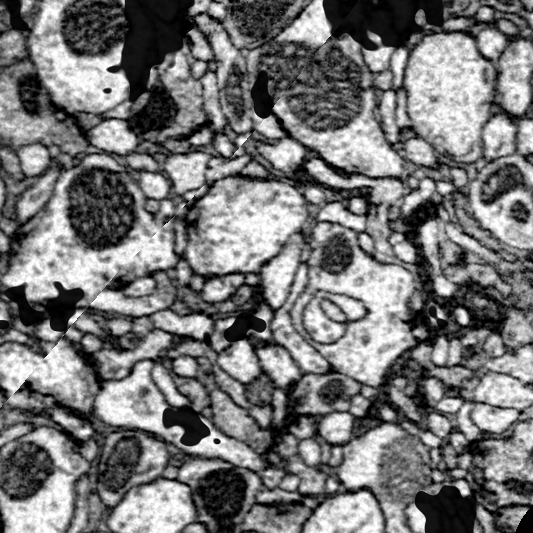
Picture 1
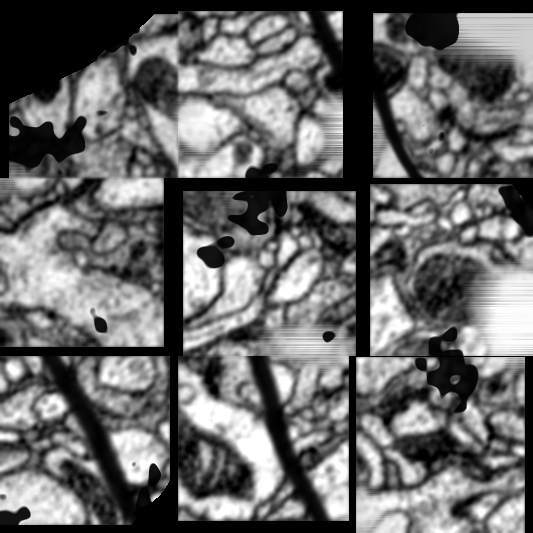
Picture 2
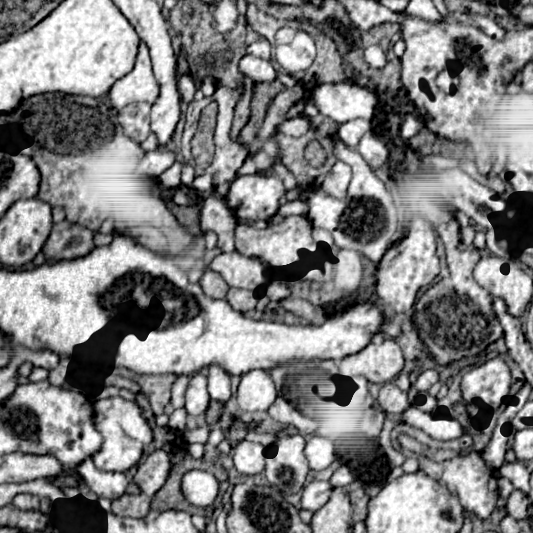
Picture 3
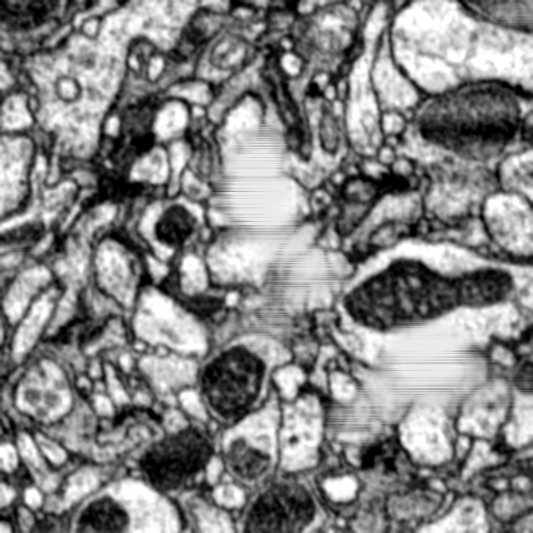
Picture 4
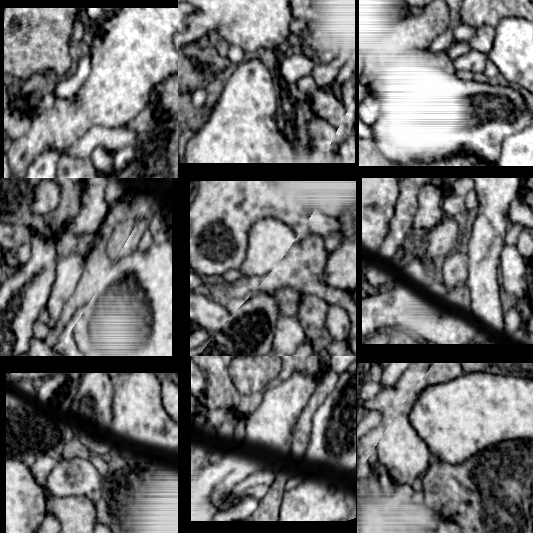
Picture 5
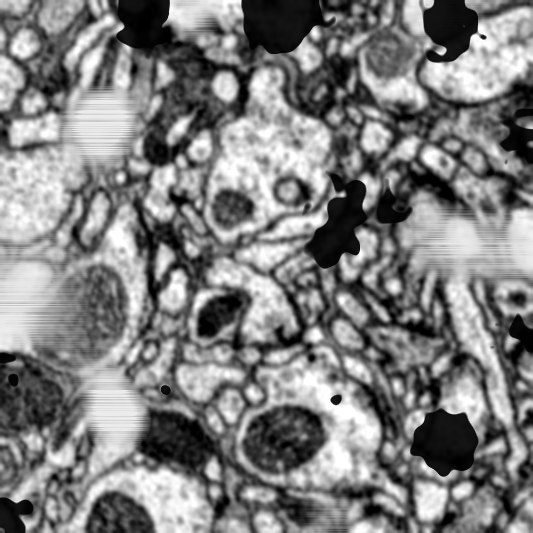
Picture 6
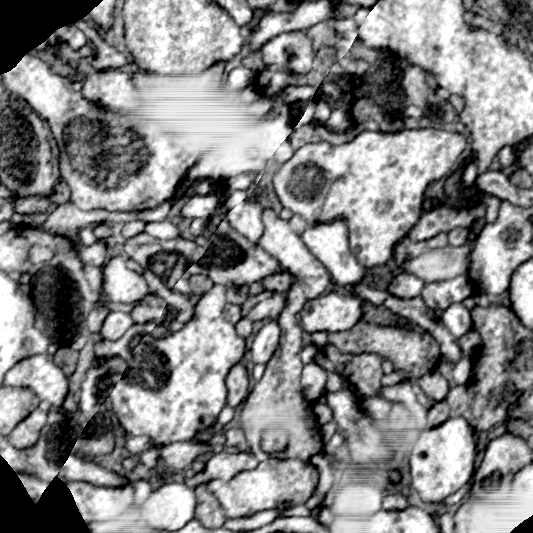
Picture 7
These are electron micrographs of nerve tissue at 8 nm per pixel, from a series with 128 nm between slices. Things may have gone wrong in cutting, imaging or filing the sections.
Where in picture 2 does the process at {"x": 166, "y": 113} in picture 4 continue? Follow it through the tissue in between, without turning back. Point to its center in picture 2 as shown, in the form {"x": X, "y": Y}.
{"x": 418, "y": 416}

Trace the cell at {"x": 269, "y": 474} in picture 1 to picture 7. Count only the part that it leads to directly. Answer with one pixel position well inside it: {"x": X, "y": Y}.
{"x": 456, "y": 318}

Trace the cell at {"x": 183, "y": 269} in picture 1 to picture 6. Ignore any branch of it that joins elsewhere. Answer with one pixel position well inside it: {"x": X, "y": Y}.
{"x": 278, "y": 356}

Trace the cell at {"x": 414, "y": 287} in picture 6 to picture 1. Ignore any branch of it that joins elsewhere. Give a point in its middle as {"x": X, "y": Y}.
{"x": 198, "y": 397}

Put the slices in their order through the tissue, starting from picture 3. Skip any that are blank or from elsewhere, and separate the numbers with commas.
3, 4, 2, 5, 7, 6, 1

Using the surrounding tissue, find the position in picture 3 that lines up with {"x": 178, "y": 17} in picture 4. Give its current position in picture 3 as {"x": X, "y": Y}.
{"x": 345, "y": 14}

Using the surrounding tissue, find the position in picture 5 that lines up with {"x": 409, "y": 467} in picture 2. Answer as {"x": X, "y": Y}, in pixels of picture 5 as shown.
{"x": 109, "y": 162}

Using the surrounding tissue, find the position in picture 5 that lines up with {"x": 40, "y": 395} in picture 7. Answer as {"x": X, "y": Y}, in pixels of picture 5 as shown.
{"x": 88, "y": 491}

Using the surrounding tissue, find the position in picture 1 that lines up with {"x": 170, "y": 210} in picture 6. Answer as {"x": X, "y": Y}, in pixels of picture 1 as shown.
{"x": 371, "y": 199}

